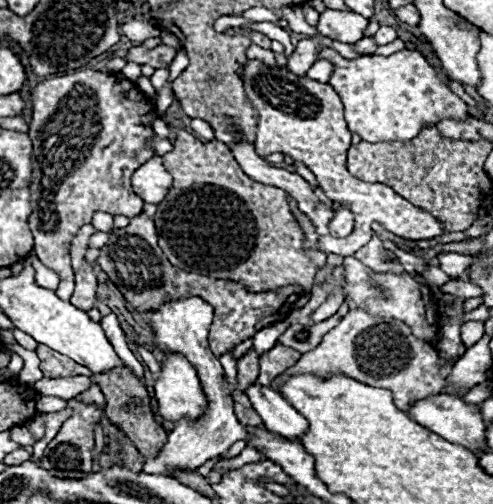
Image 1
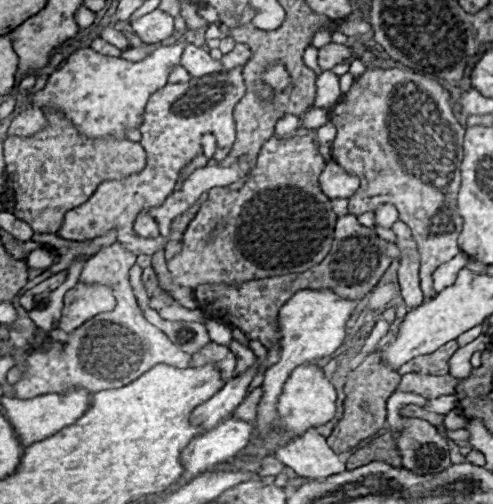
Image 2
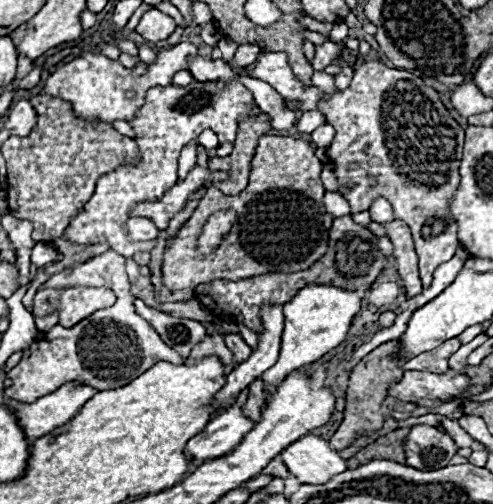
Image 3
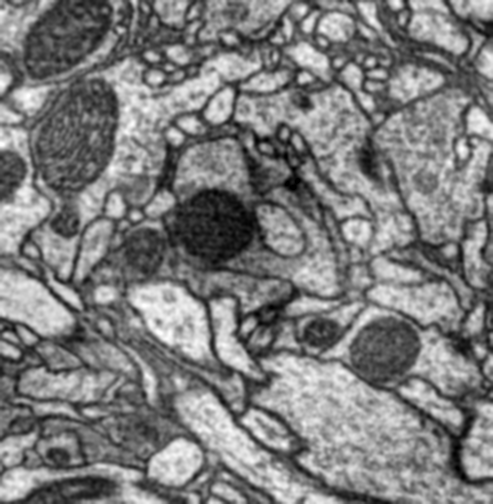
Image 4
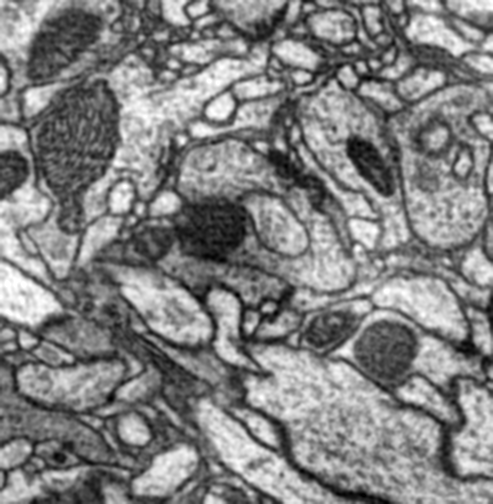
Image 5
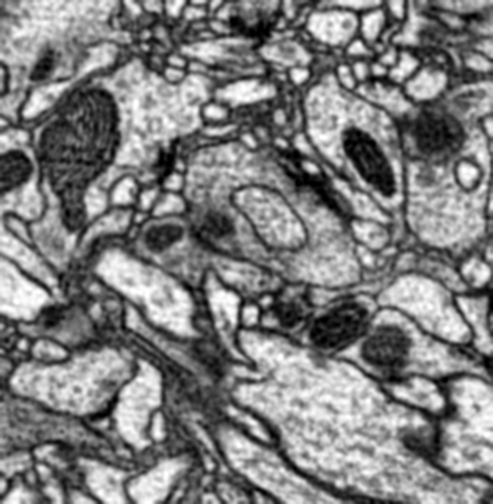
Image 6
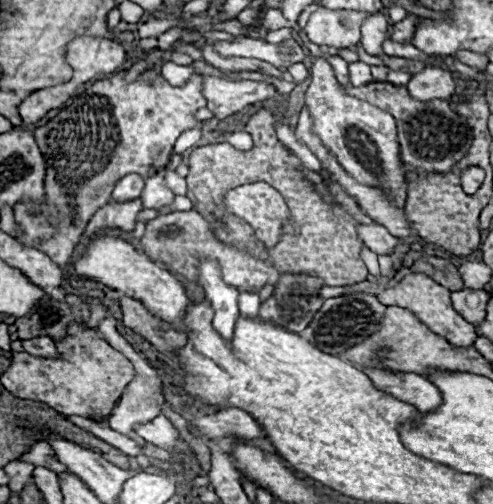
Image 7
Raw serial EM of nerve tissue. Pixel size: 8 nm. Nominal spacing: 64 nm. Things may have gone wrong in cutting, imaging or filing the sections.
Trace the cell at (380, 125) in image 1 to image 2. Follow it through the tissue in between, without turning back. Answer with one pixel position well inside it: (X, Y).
(103, 95)

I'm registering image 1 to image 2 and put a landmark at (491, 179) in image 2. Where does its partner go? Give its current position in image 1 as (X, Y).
(1, 179)

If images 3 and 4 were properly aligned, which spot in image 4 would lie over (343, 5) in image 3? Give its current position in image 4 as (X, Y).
(149, 5)

